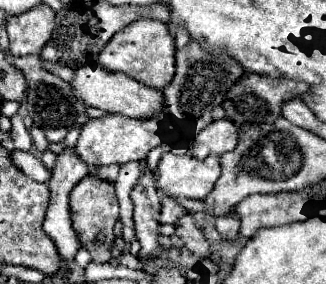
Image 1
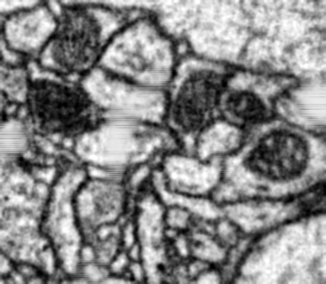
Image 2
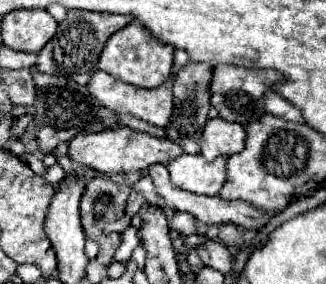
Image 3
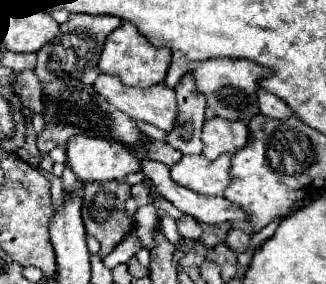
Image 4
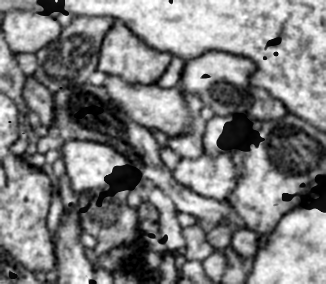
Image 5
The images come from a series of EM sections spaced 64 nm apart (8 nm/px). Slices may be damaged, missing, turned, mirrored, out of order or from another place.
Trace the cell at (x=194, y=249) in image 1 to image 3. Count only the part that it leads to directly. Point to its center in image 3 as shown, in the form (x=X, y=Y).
(x=216, y=255)

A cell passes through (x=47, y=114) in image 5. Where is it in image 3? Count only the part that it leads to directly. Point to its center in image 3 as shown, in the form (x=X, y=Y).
(x=20, y=85)

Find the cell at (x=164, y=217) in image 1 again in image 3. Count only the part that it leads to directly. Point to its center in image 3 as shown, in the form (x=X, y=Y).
(x=183, y=223)

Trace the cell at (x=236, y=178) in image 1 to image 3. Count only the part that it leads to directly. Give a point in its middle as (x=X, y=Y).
(x=282, y=161)

